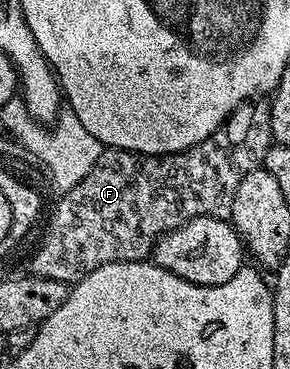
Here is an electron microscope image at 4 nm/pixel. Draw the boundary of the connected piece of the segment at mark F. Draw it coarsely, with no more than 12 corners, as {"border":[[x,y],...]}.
{"border":[[270,104],[174,155],[102,150],[60,196],[32,274],[139,263],[274,142]]}

